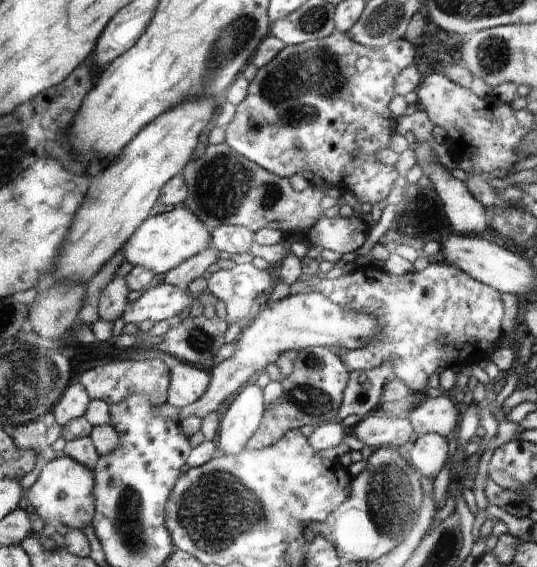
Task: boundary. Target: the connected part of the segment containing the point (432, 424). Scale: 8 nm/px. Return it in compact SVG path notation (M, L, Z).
M443 395L435 399L428 398L422 405L418 405L410 413L410 423L414 427L414 432L435 433L442 437L447 437L458 423L458 405L450 401L449 395Z

